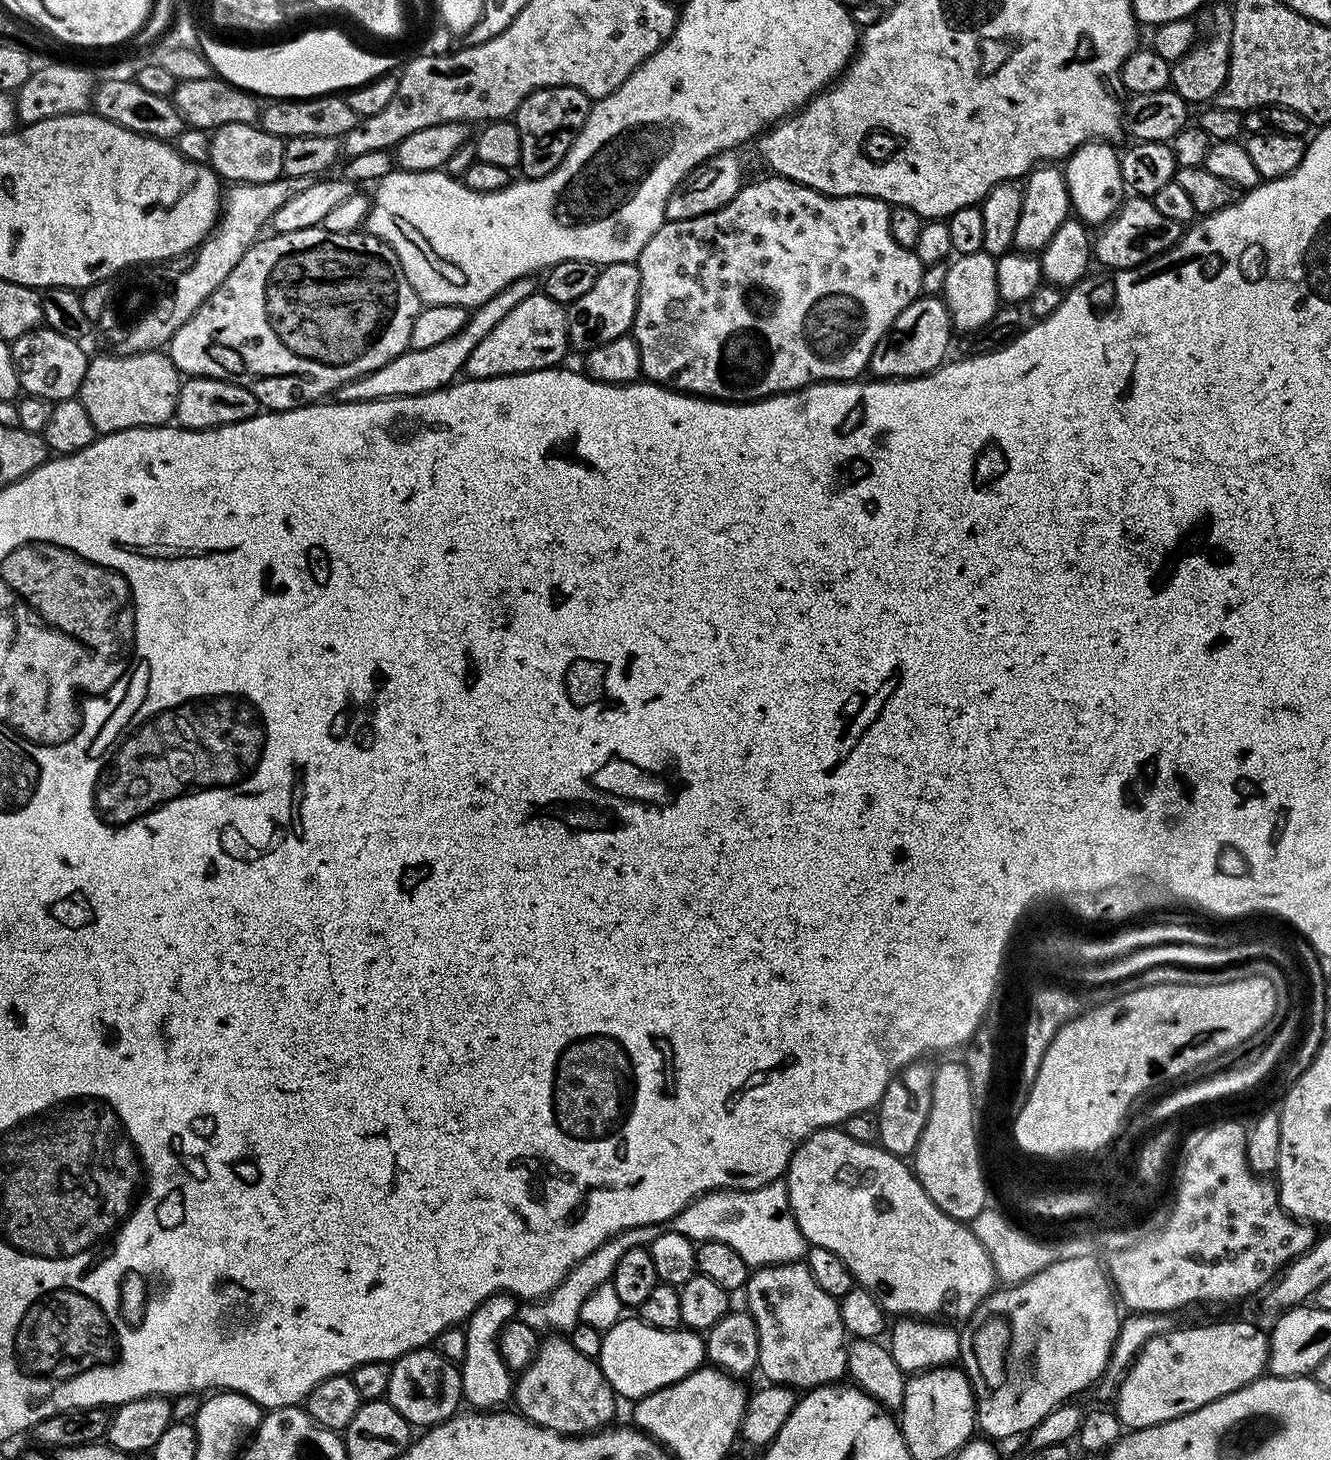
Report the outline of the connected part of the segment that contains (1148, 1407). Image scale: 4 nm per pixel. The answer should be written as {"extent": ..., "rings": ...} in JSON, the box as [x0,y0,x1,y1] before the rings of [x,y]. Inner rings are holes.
{"extent":[1114,1320,1268,1430],"rings":[[[1220,1320],[1217,1324],[1196,1324],[1193,1328],[1175,1328],[1158,1333],[1154,1338],[1150,1338],[1150,1342],[1146,1342],[1146,1346],[1142,1346],[1142,1350],[1136,1355],[1135,1362],[1125,1372],[1124,1381],[1114,1393],[1114,1399],[1116,1399],[1114,1411],[1125,1429],[1135,1430],[1137,1428],[1149,1428],[1150,1426],[1165,1424],[1174,1418],[1190,1414],[1194,1410],[1198,1410],[1202,1406],[1222,1398],[1226,1394],[1234,1394],[1234,1390],[1242,1390],[1242,1386],[1259,1380],[1261,1376],[1265,1375],[1268,1367],[1268,1332],[1265,1329],[1260,1329],[1258,1325],[1251,1324],[1248,1320]]]}

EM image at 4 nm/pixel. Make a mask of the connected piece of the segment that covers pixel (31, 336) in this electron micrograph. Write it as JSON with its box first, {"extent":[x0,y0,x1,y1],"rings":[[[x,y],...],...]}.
{"extent":[11,326,90,402],"rings":[[[47,326],[35,328],[11,341],[12,361],[21,389],[29,396],[41,396],[53,402],[73,399],[79,393],[88,369],[90,356],[84,353],[84,346],[81,341],[66,338],[66,334],[58,334]]]}

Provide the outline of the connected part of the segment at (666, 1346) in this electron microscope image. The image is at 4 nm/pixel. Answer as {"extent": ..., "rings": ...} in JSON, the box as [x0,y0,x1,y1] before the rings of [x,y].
{"extent":[596,1318,705,1402],"rings":[[[621,1318],[604,1332],[602,1348],[596,1357],[602,1374],[617,1397],[635,1402],[654,1390],[662,1390],[690,1375],[705,1363],[705,1337],[683,1326],[655,1328],[639,1318]]]}

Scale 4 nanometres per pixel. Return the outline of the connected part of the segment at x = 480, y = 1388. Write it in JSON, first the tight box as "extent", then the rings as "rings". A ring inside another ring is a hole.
{"extent":[459,1292,518,1410],"rings":[[[495,1292],[486,1302],[482,1302],[470,1314],[463,1325],[464,1361],[459,1361],[460,1381],[464,1391],[463,1399],[468,1400],[476,1410],[500,1410],[504,1404],[513,1399],[514,1376],[509,1372],[506,1362],[502,1362],[502,1354],[498,1350],[500,1332],[509,1322],[517,1319],[518,1300],[506,1292]]]}

